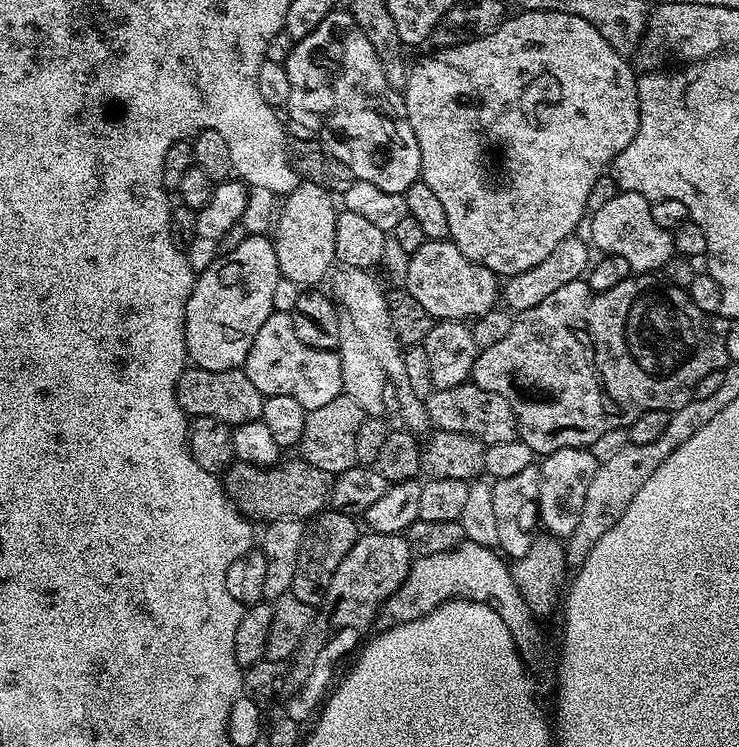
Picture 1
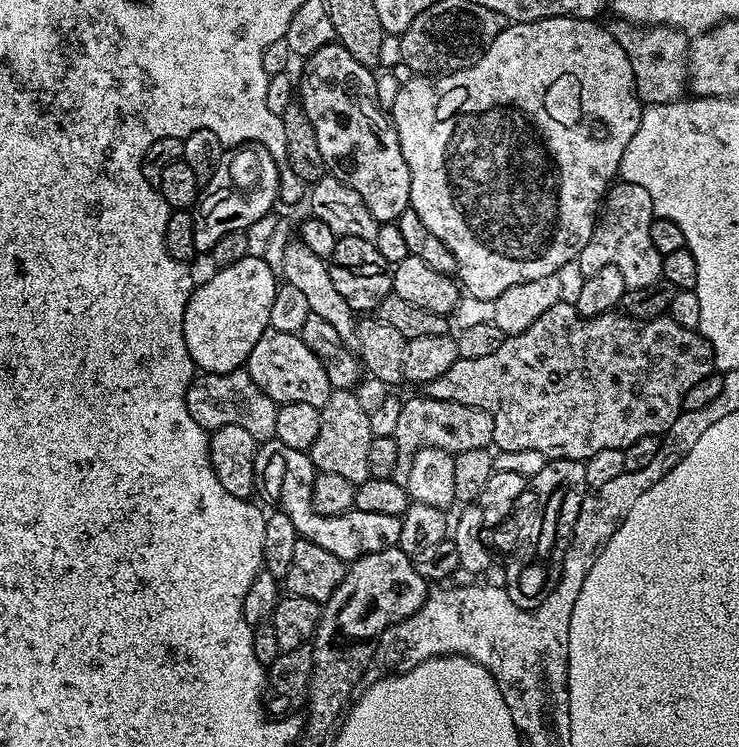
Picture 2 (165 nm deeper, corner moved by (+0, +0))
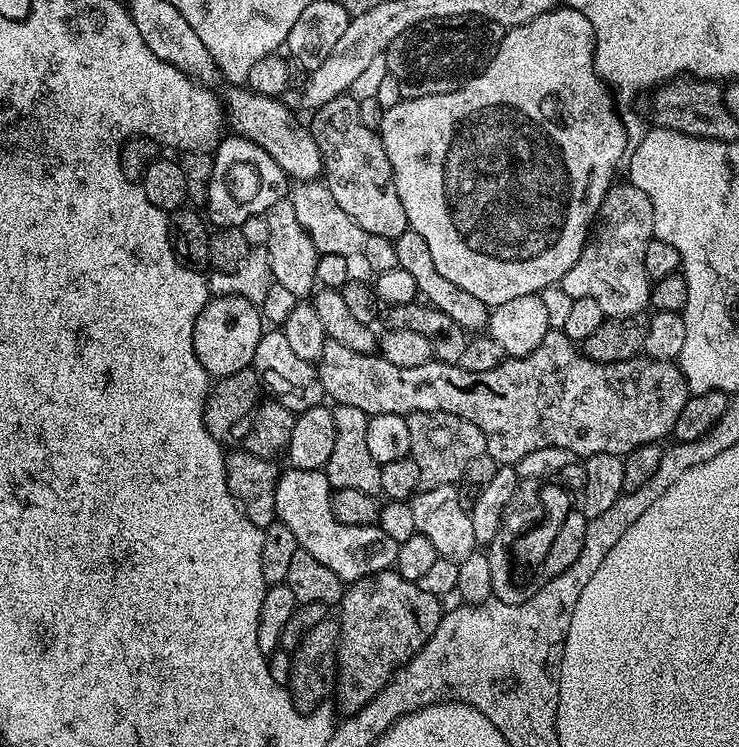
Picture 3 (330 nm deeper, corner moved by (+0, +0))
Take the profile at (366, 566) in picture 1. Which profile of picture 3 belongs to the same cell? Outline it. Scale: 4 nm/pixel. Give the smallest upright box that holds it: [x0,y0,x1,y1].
[334,570,442,717]

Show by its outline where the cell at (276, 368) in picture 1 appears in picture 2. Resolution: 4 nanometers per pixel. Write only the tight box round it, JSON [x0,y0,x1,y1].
[246,331,334,408]

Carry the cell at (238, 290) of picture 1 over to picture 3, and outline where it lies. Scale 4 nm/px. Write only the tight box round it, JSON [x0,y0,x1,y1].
[194,296,266,378]

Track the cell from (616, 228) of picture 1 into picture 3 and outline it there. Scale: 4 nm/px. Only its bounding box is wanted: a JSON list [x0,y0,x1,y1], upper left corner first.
[558,183,654,317]

